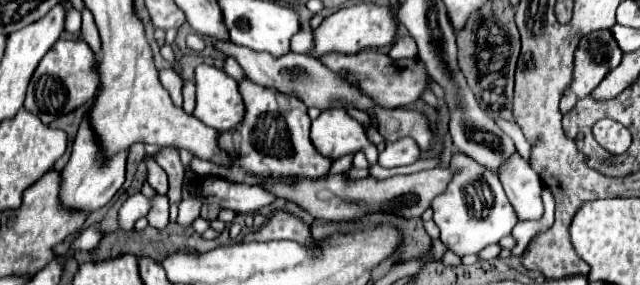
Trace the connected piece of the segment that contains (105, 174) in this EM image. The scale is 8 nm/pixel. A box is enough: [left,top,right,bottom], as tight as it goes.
[59,117,127,213]

